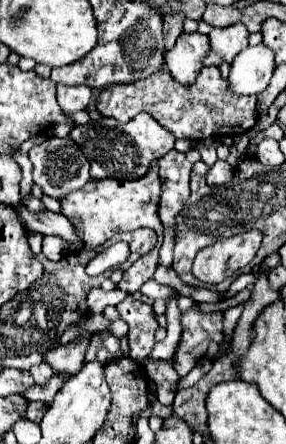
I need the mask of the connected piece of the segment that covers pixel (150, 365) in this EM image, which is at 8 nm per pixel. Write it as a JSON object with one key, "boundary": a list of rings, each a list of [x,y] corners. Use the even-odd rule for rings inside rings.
{"boundary":[[[147,361],[145,371],[155,385],[157,401],[161,405],[171,405],[179,385],[179,375],[175,373],[173,365],[169,365],[169,361]]]}

